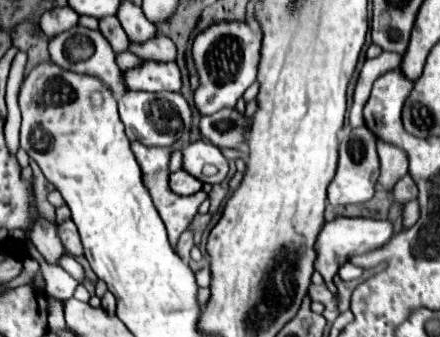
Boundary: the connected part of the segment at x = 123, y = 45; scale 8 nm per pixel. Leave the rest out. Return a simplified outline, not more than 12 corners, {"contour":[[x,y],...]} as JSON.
{"contour":[[116,16],[100,18],[100,32],[114,52],[128,50],[130,40]]}

